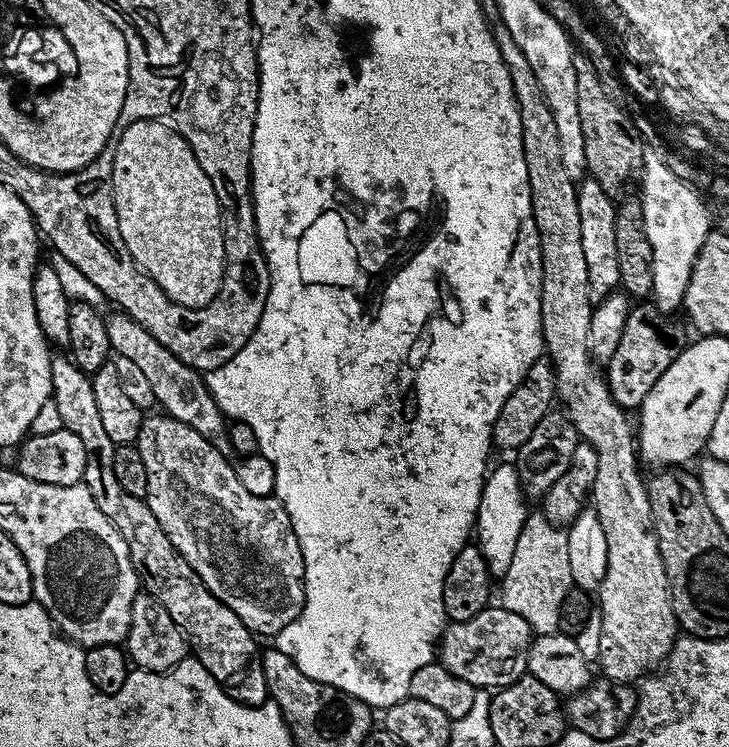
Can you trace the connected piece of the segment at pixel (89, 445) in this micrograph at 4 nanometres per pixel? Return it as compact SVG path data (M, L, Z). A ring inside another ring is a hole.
M67 355L52 357L52 401L58 406L58 414L62 414L64 427L69 428L82 442L86 449L86 474L83 484L94 494L94 502L98 502L98 510L110 518L112 525L122 534L126 546L130 550L130 562L140 579L141 589L152 596L162 606L166 606L166 614L174 618L176 625L184 631L188 638L191 655L195 656L206 670L224 688L224 693L234 698L239 704L258 708L269 699L266 686L266 674L262 670L261 653L256 652L257 637L223 604L198 578L198 574L182 558L182 554L166 538L166 530L158 526L158 518L150 510L147 499L140 499L128 494L118 482L114 474L114 454L117 445L110 442L106 430L102 427L102 417L98 415L98 406L94 402L94 390L89 373L73 364Z

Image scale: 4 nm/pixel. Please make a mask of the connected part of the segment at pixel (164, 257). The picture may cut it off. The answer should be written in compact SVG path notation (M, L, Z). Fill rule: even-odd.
M144 120L130 122L122 130L118 139L117 154L114 156L112 167L112 201L114 210L118 214L118 234L122 234L122 242L126 242L126 250L130 250L130 258L144 271L163 292L174 301L187 308L204 308L218 294L224 281L224 227L218 206L218 194L214 194L214 186L210 186L210 178L206 178L206 170L198 166L198 158L194 150L185 142L183 136L176 131L172 124L162 120Z

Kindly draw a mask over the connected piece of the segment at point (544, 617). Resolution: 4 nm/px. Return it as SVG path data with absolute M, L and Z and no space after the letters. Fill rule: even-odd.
M528 514L518 536L514 558L502 579L504 585L503 607L514 614L522 614L530 622L533 633L549 636L559 626L559 608L573 587L570 578L570 554L566 554L567 531L552 524L543 514Z

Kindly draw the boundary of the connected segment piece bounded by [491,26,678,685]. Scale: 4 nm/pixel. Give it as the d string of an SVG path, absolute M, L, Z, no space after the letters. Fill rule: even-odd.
M496 26L491 29L491 34L496 39L496 45L502 54L502 62L506 62L518 114L522 118L522 150L526 154L526 174L530 178L532 213L540 239L542 262L540 333L544 335L547 357L556 370L556 390L559 399L562 404L564 400L565 406L568 407L566 415L576 428L579 439L587 442L598 454L598 474L594 474L590 500L602 522L602 530L606 530L608 551L606 578L602 578L602 586L598 593L598 611L602 618L602 635L598 641L598 667L604 671L601 672L603 679L631 685L655 673L667 660L670 650L676 644L678 625L672 605L672 591L668 586L664 562L658 550L656 528L652 525L652 502L648 498L648 485L645 477L640 477L642 461L638 455L638 440L634 435L633 421L631 424L628 421L629 413L614 402L605 373L593 360L592 352L588 349L590 314L594 301L590 298L590 282L586 278L586 254L582 251L582 222L578 218L576 197L577 181L572 180L570 174L566 174L566 169L562 167L558 126L554 123L554 114L550 114L550 106L538 86L538 78L534 78L534 70L530 70L530 62L526 62L526 54L522 54L514 38L510 38L510 30Z

